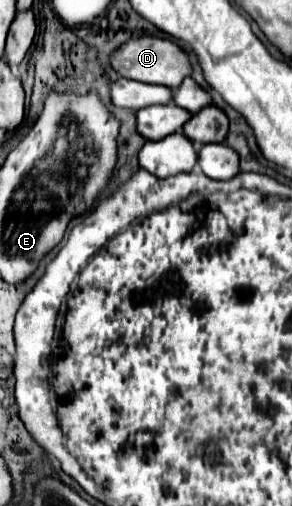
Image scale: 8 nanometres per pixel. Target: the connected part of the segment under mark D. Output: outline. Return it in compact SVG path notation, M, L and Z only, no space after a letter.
M151 35L135 37L135 39L129 39L127 43L119 45L109 55L109 63L121 77L135 79L141 83L151 83L151 85L163 85L169 89L177 87L183 81L183 77L189 77L189 73L191 73L187 55L173 41L161 39L161 37L151 37Z

